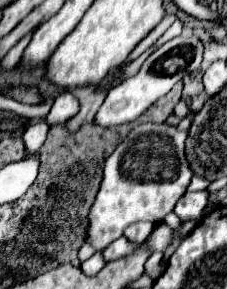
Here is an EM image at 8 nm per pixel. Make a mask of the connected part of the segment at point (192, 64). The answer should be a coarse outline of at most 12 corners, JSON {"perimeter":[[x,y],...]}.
{"perimeter":[[180,34],[112,88],[94,124],[140,118],[202,64],[202,42]]}

